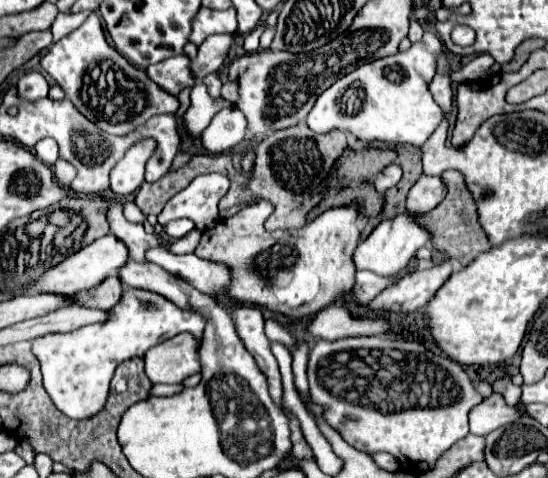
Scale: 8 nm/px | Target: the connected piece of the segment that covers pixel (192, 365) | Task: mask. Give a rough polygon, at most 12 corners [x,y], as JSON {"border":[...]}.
{"border":[[180,333],[144,355],[152,383],[200,373],[200,341]]}

